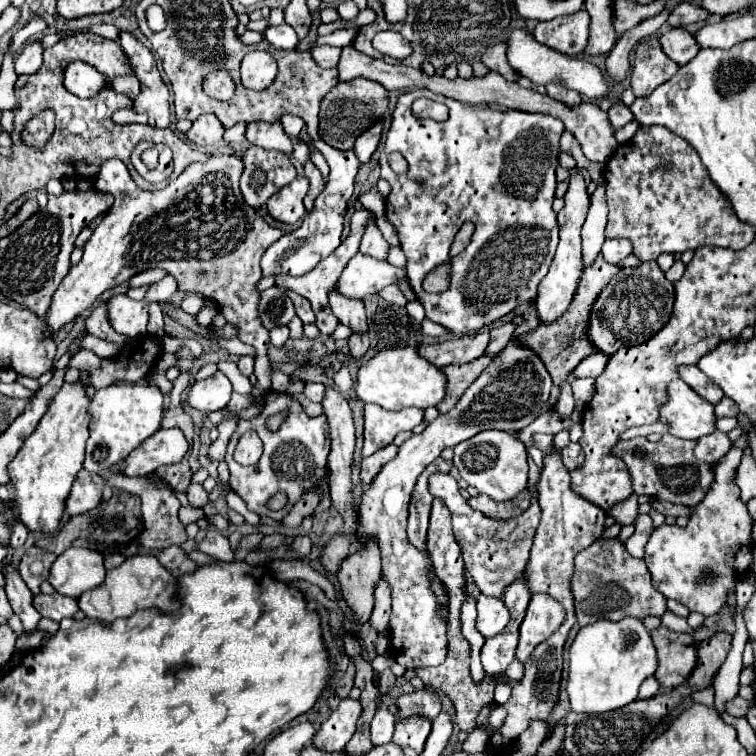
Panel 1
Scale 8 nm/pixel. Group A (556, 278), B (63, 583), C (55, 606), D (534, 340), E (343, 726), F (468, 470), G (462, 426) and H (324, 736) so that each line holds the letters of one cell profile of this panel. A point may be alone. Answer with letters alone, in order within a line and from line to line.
A
B
C
D
E H
F
G

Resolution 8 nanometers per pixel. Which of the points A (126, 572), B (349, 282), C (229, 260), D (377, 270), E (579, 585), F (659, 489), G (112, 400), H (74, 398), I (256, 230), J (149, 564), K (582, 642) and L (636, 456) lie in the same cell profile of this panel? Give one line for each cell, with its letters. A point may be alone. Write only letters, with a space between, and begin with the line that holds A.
A J
B D
C I
E
F L
G
H
K

